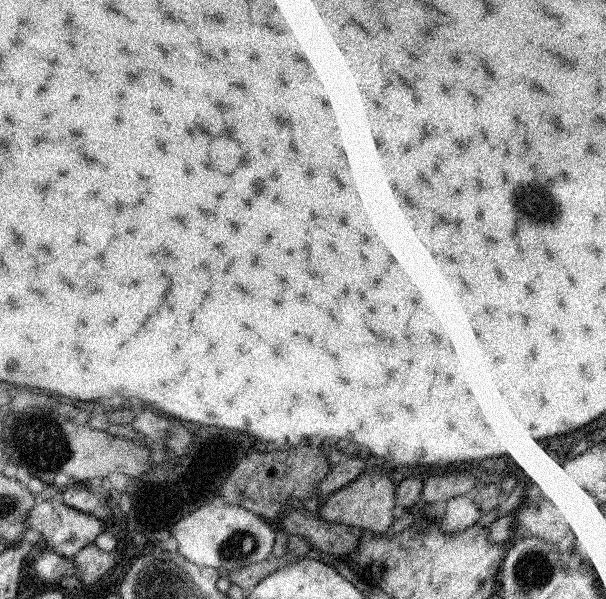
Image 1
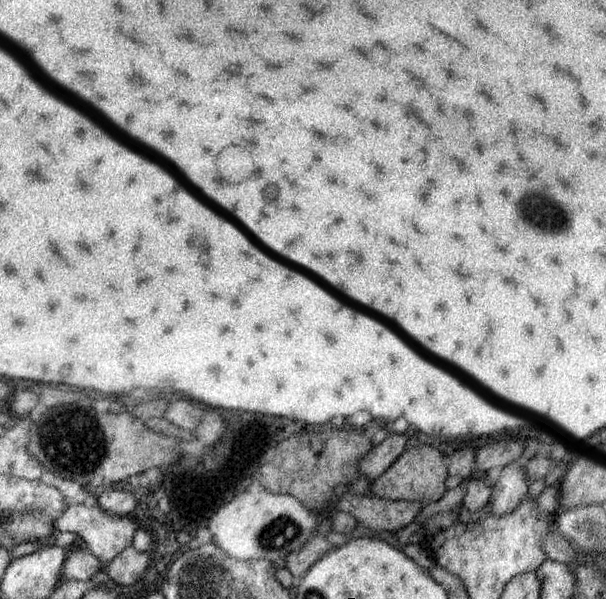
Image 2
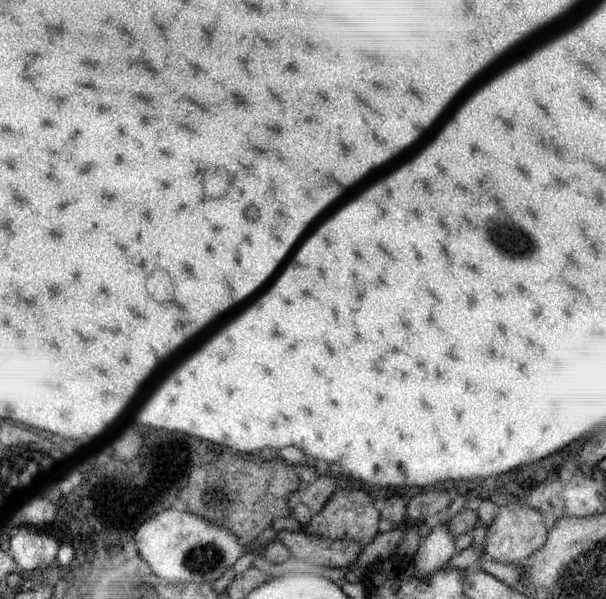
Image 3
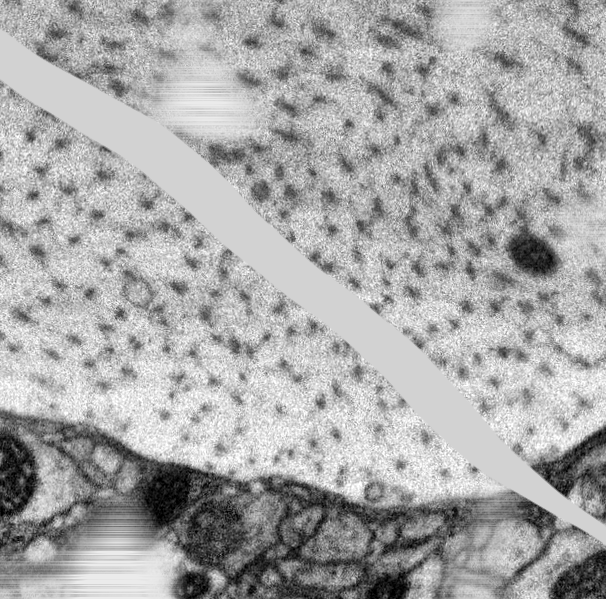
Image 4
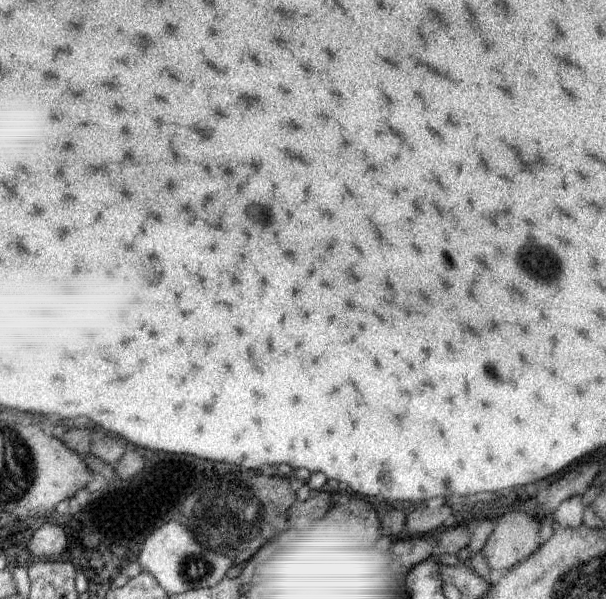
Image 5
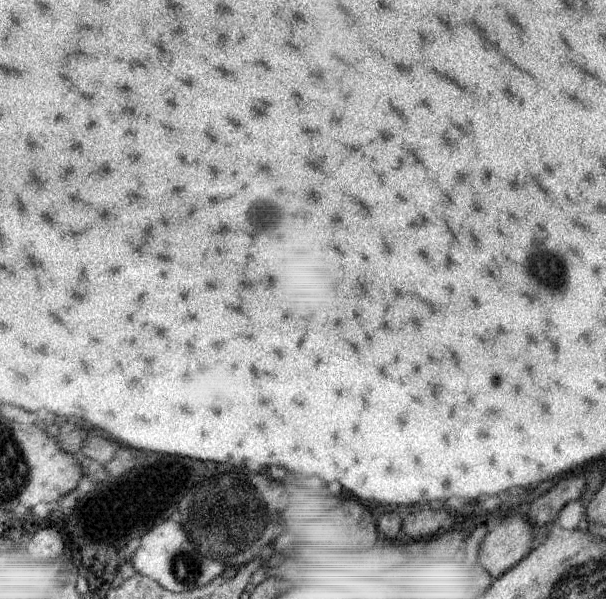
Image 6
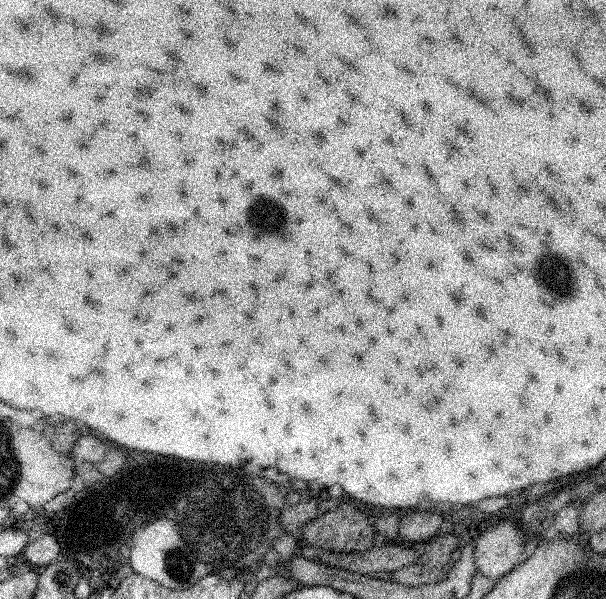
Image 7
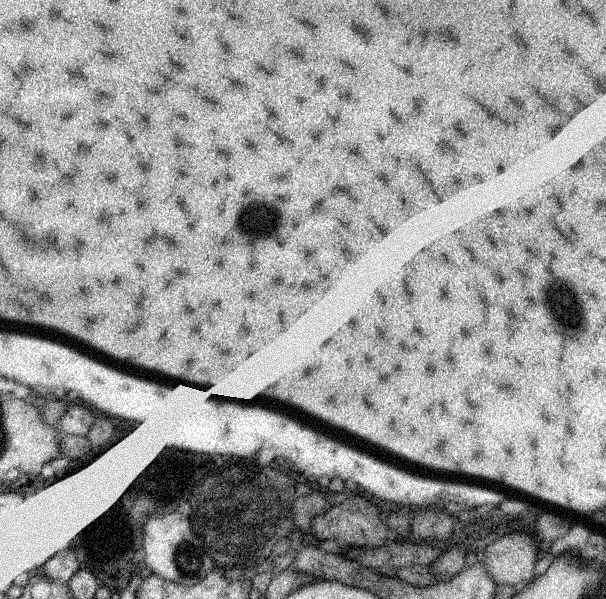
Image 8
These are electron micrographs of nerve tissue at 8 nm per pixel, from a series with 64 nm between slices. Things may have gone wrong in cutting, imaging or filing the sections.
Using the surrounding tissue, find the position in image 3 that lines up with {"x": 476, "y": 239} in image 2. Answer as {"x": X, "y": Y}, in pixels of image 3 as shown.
{"x": 431, "y": 250}

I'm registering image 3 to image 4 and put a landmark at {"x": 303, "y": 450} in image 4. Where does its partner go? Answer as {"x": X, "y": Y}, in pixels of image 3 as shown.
{"x": 305, "y": 423}

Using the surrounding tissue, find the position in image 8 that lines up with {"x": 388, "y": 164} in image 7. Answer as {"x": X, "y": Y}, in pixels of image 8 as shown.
{"x": 378, "y": 158}

